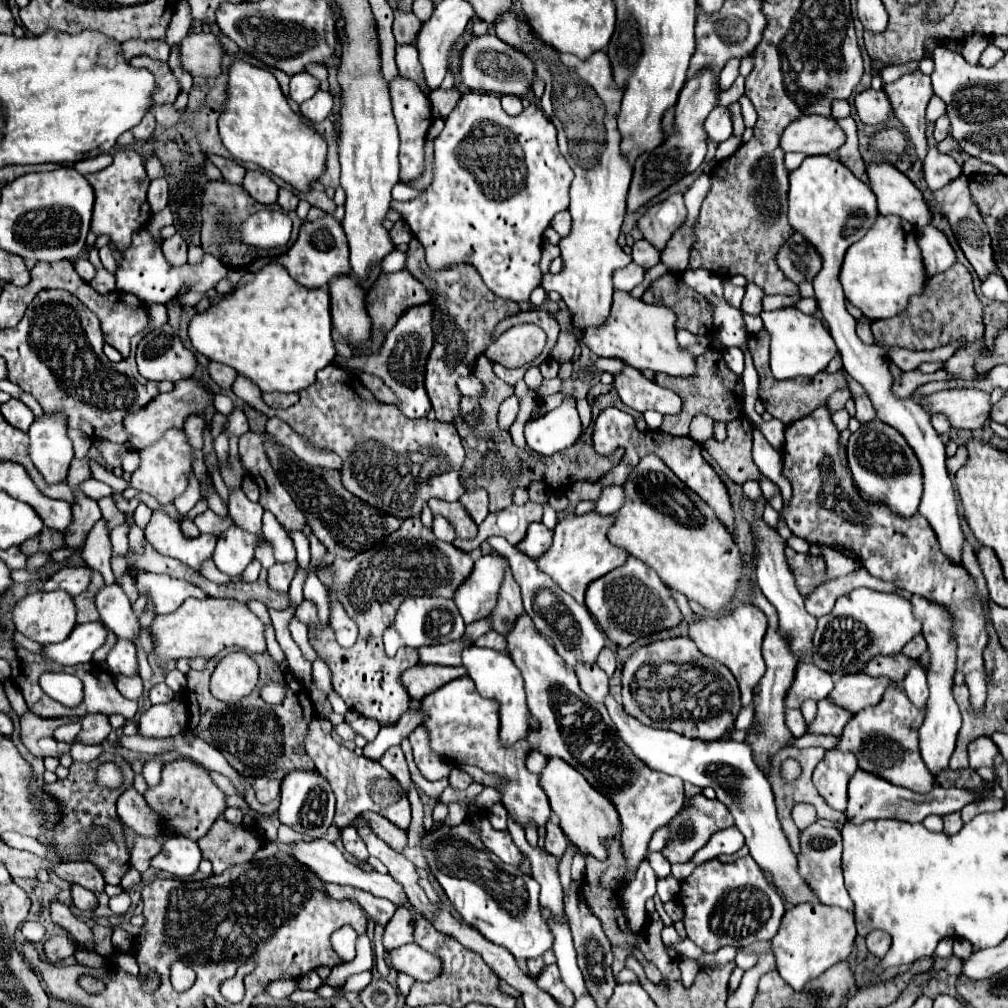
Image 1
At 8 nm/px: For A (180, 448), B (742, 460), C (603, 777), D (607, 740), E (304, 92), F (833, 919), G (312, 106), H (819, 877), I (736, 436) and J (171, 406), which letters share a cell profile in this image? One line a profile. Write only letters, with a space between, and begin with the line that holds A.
A
B I
C D
E
F
G
H
J

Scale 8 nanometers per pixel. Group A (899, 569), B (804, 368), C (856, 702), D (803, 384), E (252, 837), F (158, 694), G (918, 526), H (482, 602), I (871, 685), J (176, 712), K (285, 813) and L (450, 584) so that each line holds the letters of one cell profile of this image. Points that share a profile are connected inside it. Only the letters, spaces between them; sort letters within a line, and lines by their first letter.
A G
B
C I
D
E
F
H
J
K
L

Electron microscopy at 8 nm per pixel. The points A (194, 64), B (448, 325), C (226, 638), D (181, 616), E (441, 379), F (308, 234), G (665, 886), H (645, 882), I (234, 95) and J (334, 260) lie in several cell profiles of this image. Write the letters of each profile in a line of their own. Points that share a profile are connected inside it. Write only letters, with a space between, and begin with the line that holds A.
A
B E
C D
F J
G
H
I

